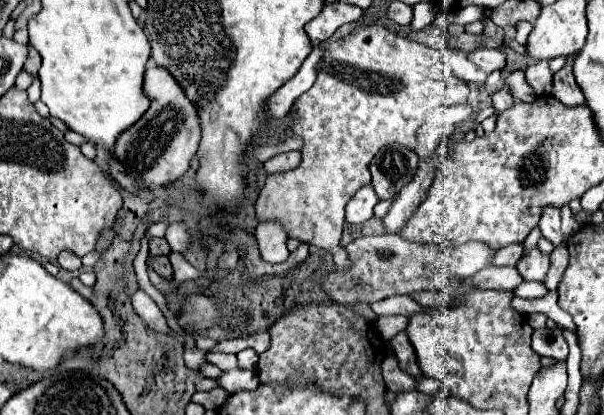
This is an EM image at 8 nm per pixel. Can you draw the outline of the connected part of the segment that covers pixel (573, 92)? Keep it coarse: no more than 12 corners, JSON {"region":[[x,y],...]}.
{"region":[[577,54],[553,76],[553,96],[567,106],[583,104],[583,90],[575,82]]}

